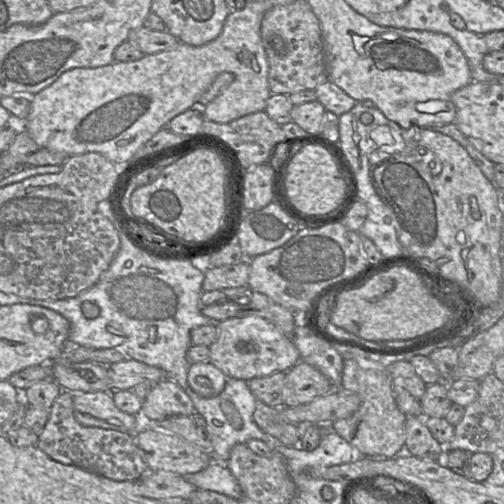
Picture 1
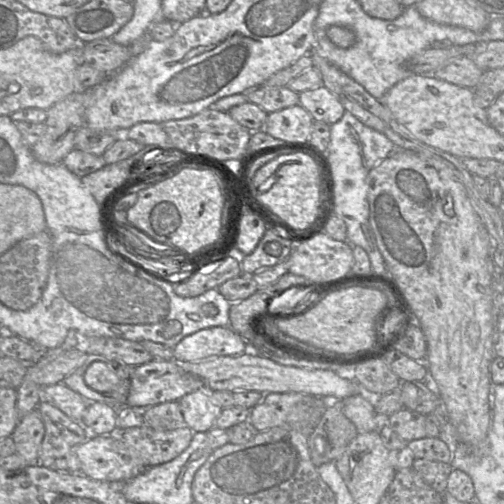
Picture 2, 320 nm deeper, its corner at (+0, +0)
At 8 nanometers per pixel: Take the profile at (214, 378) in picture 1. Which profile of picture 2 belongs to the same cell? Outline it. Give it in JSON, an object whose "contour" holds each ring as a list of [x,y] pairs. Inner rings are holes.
{"contour":[[[206,388],[184,395],[179,405],[186,425],[194,433],[211,430],[222,412],[222,407],[212,399]]]}

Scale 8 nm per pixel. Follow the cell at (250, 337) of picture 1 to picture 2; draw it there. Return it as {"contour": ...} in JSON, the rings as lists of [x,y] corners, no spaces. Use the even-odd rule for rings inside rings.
{"contour":[[[209,327],[184,337],[173,348],[173,359],[190,362],[211,356],[240,355],[247,351],[247,342],[231,327]]]}

